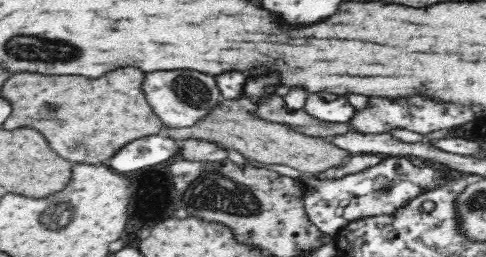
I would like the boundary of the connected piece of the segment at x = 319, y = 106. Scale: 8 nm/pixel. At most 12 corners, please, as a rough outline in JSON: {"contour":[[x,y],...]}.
{"contour":[[310,94],[306,112],[325,123],[350,122],[356,110],[342,96]]}

